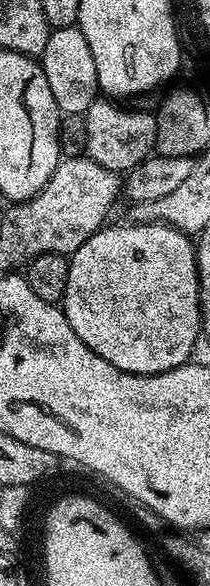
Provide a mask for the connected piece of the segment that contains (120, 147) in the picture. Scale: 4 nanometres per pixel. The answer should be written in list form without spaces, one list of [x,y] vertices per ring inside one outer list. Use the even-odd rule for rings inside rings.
[[[97,98],[83,112],[86,122],[86,155],[98,166],[117,174],[127,174],[141,164],[145,158],[153,155],[156,147],[156,116],[148,112],[131,112],[128,108],[119,108],[112,98]]]

